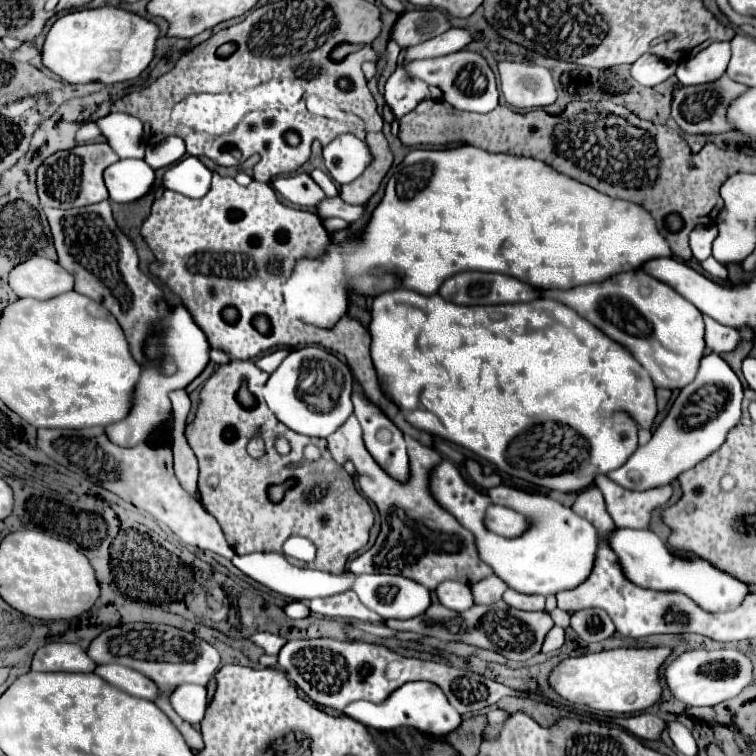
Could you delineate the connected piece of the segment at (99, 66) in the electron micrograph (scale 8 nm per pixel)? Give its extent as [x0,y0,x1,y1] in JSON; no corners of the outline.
[42,6,160,84]

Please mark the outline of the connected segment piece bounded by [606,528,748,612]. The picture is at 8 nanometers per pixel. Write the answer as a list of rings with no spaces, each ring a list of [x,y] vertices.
[[[616,528],[606,536],[606,542],[616,552],[616,556],[620,556],[626,576],[636,578],[638,586],[668,590],[668,592],[670,590],[686,592],[686,596],[690,596],[704,610],[710,610],[710,612],[732,610],[734,606],[738,606],[738,602],[744,600],[748,592],[748,586],[744,582],[718,570],[710,562],[702,558],[680,558],[672,554],[668,544],[662,542],[650,530],[618,530]]]

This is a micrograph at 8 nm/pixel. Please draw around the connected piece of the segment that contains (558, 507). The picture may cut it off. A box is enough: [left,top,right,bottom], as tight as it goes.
[472,494,602,596]

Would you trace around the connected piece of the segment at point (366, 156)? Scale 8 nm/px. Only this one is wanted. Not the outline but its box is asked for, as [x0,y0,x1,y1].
[324,134,372,184]

